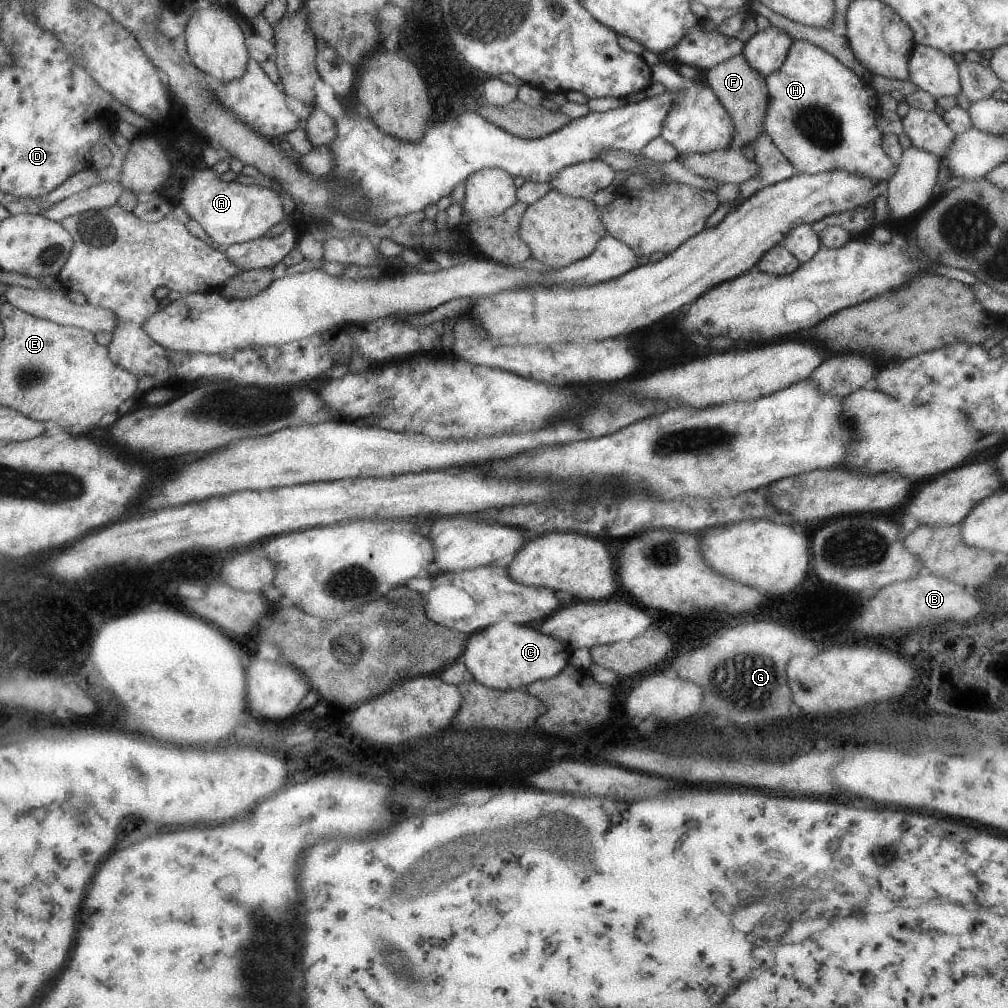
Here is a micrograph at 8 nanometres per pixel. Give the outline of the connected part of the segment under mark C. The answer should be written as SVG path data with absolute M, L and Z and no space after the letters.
M499 622L468 635L461 661L476 683L506 691L559 674L568 663L569 653L563 641L533 630L528 625Z

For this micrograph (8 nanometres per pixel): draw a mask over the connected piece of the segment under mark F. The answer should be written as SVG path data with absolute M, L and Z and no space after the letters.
M737 54L709 68L705 74L705 82L731 118L733 136L729 148L740 149L755 142L757 136L764 131L763 121L768 105L768 90L764 78L747 66L742 54Z

